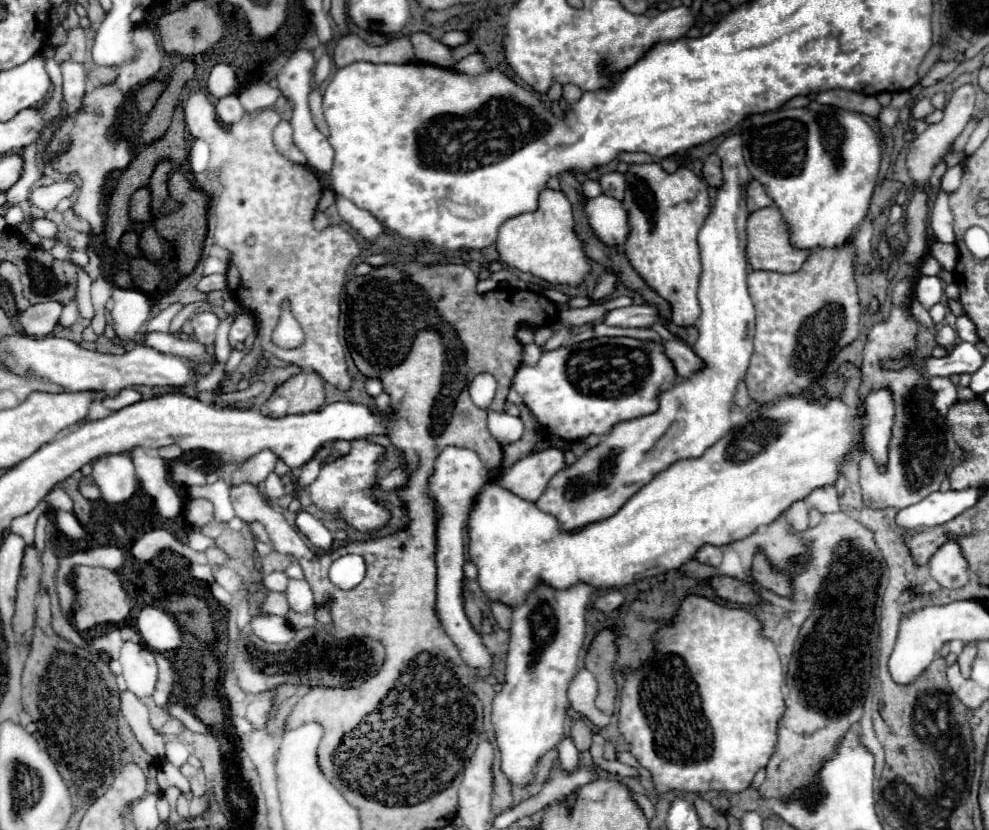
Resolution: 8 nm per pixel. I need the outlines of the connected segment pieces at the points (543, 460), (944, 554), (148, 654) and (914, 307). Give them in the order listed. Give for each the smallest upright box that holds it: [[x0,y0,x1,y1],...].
[[494,448,566,502],[928,540,970,588],[118,642,158,698],[910,298,934,328]]

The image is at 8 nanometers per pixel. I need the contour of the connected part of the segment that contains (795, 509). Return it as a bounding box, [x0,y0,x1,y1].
[784,500,810,530]

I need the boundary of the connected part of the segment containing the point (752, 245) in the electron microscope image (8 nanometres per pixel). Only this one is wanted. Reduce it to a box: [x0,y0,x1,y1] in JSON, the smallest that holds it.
[746,206,808,272]

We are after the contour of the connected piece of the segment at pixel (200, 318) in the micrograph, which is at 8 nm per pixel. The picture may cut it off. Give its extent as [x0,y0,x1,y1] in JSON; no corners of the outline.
[192,312,218,344]

